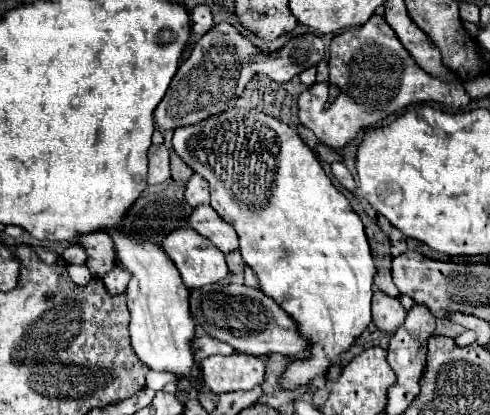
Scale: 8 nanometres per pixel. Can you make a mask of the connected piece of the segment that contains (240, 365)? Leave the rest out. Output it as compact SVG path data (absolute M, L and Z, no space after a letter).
M248 354L210 356L200 362L204 384L216 392L250 390L264 380L264 360Z

